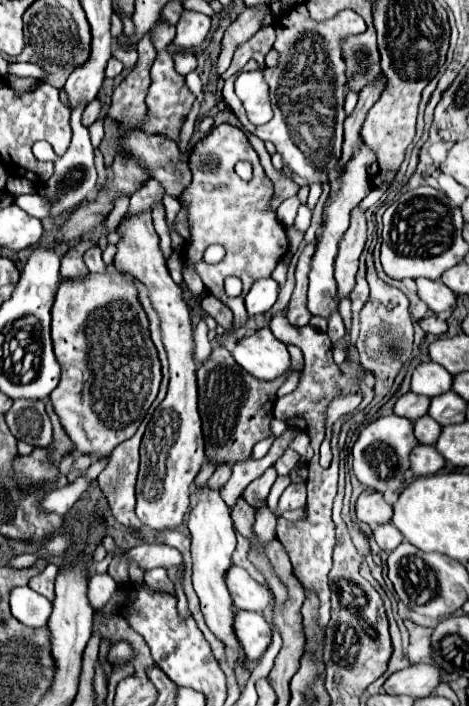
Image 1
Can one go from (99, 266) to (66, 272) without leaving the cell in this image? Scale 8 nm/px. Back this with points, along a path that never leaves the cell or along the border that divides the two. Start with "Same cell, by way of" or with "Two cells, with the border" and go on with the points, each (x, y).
Two cells, with the border (89, 274), (89, 270), (83, 260), (83, 256), (90, 248), (95, 246)

